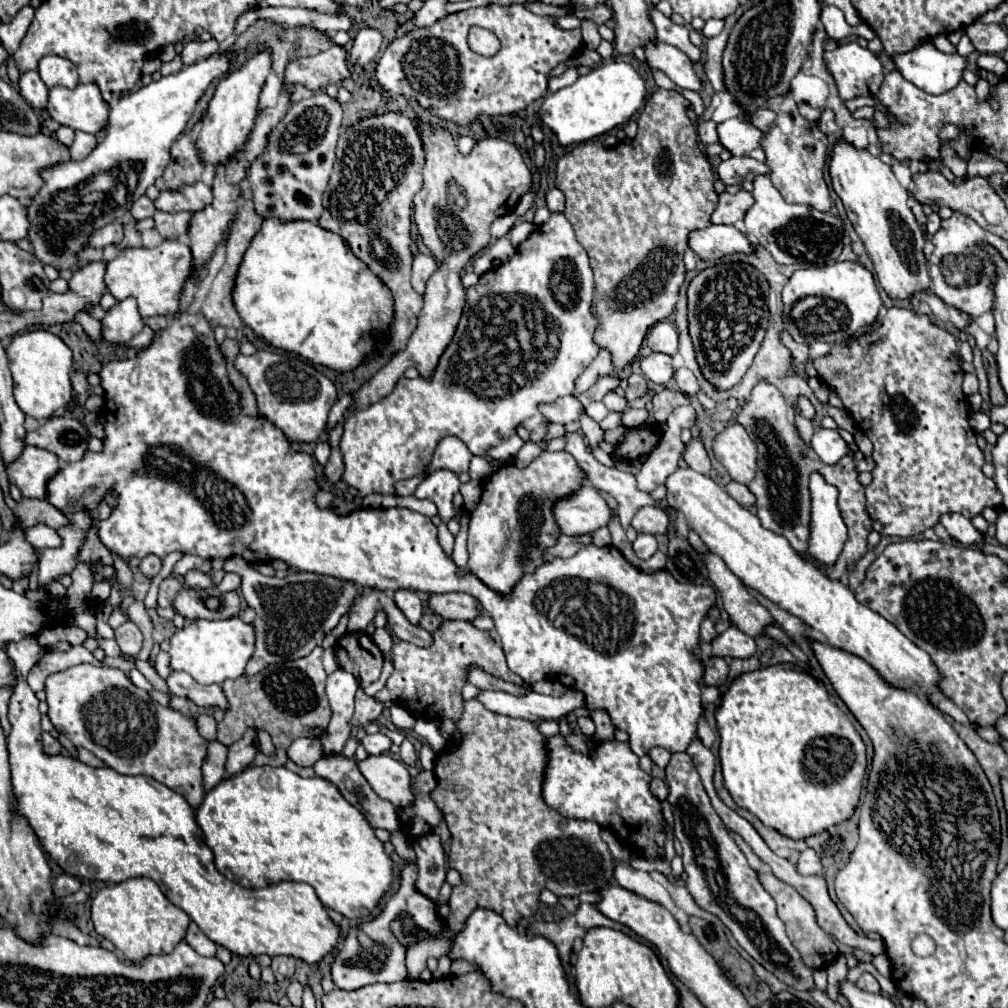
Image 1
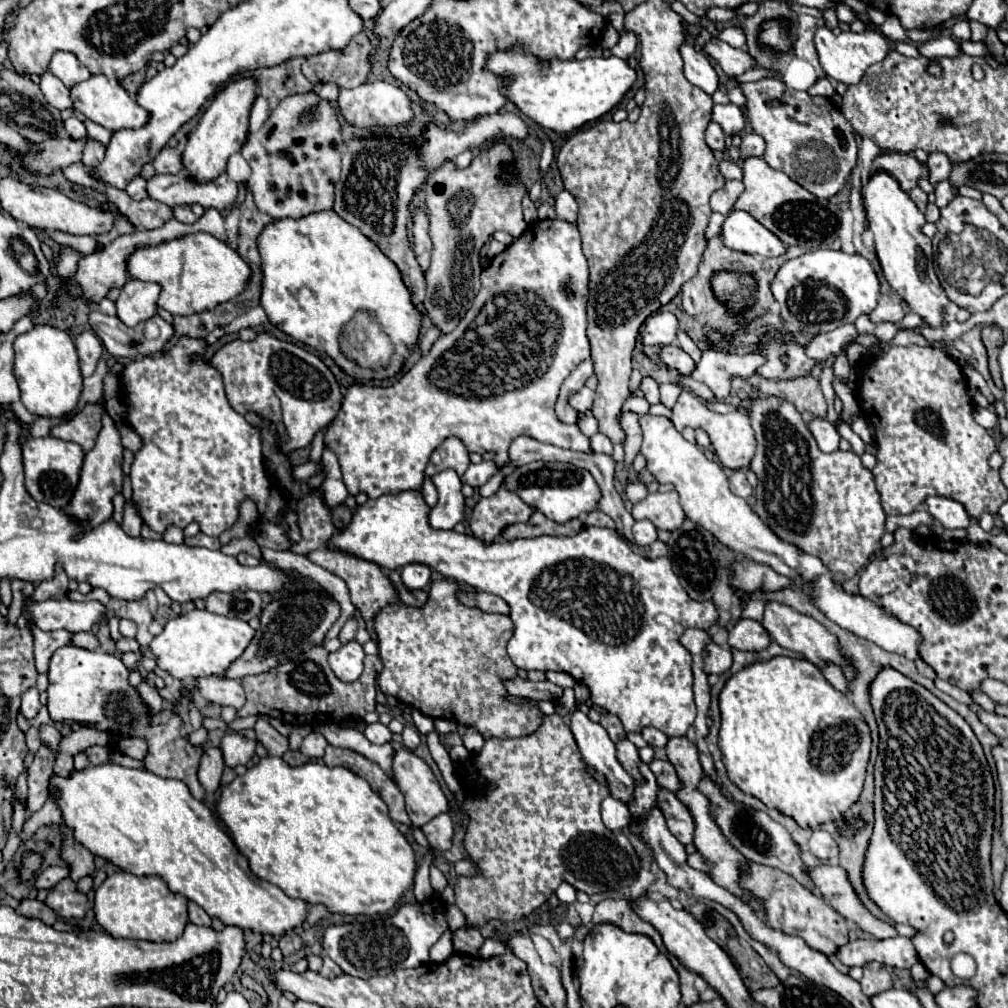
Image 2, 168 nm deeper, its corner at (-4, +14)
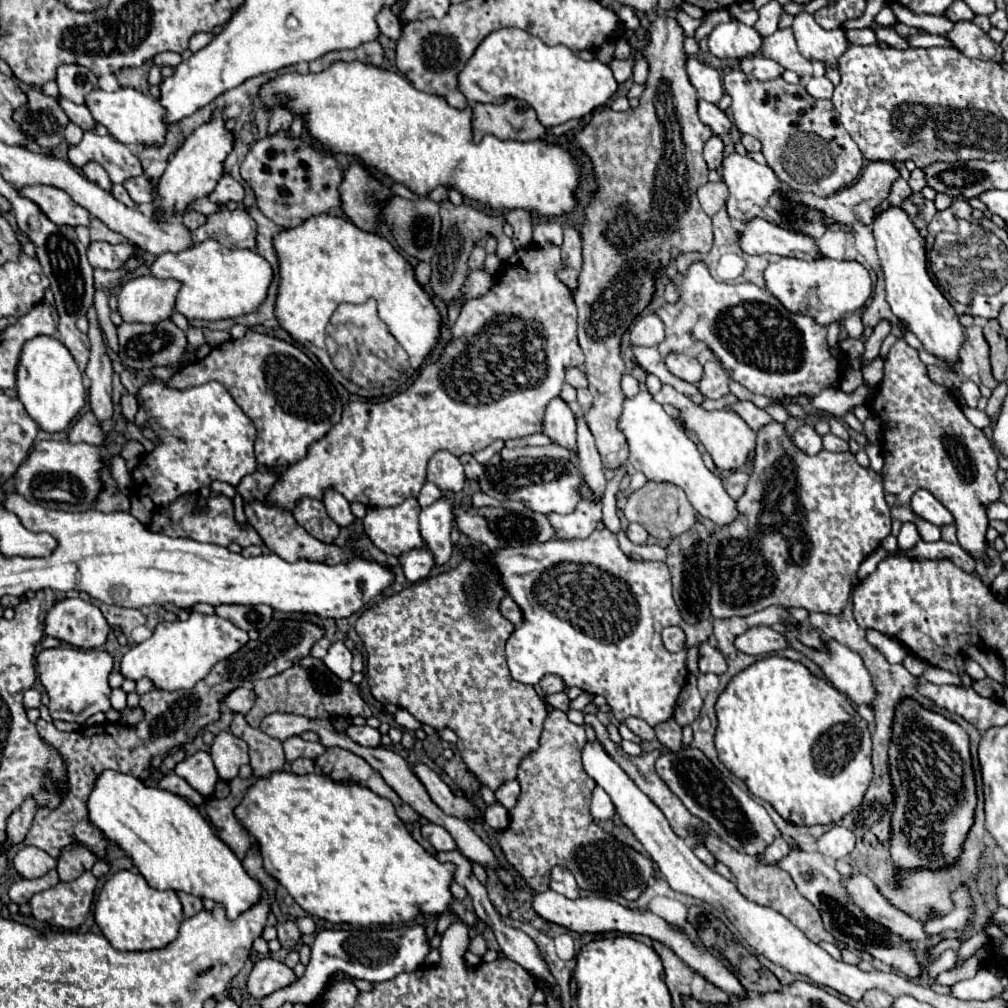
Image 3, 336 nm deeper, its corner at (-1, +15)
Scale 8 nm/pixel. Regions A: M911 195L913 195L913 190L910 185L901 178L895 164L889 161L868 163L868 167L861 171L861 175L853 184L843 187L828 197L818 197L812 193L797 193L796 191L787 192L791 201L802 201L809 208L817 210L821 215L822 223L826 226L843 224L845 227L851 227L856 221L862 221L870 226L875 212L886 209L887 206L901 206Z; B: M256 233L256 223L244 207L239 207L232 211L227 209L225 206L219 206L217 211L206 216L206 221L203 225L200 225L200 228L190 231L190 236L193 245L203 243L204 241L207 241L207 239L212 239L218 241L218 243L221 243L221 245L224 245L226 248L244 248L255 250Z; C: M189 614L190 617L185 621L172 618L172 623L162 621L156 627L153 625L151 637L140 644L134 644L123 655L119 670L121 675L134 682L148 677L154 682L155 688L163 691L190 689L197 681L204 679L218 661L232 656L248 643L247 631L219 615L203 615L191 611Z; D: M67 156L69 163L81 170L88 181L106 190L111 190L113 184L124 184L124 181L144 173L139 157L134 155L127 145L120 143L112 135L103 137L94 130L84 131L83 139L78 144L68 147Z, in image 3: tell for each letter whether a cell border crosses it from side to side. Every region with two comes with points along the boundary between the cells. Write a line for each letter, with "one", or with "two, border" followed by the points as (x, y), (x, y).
A: two, border (901, 178), (890, 187), (887, 197), (875, 211)
B: one
C: one
D: two, border (81, 169), (90, 160), (95, 160), (105, 170), (113, 183)

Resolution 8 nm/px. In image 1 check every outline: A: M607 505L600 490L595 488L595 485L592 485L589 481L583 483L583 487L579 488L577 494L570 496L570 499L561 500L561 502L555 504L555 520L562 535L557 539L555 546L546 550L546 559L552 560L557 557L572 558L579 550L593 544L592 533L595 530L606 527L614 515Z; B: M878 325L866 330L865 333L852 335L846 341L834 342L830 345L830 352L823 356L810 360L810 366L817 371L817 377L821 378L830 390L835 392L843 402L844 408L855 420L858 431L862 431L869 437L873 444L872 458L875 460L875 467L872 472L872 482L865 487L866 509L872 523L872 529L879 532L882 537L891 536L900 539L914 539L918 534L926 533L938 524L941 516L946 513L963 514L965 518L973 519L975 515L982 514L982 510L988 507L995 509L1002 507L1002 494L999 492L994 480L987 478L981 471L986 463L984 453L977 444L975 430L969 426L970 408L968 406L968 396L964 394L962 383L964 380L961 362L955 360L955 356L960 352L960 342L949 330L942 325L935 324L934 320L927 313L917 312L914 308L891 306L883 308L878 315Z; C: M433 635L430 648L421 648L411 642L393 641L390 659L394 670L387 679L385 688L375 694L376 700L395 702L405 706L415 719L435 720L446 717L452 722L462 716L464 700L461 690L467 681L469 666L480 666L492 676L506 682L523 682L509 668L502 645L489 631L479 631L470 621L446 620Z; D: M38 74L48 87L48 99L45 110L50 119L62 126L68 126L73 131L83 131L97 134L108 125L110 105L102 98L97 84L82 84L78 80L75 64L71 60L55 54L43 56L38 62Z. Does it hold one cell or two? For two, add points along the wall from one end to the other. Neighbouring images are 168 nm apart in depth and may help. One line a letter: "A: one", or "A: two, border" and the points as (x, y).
A: two, border (591, 534), (576, 535), (562, 535)
B: one
C: one
D: two, border (78, 83), (72, 88), (61, 84), (53, 84), (48, 88)

